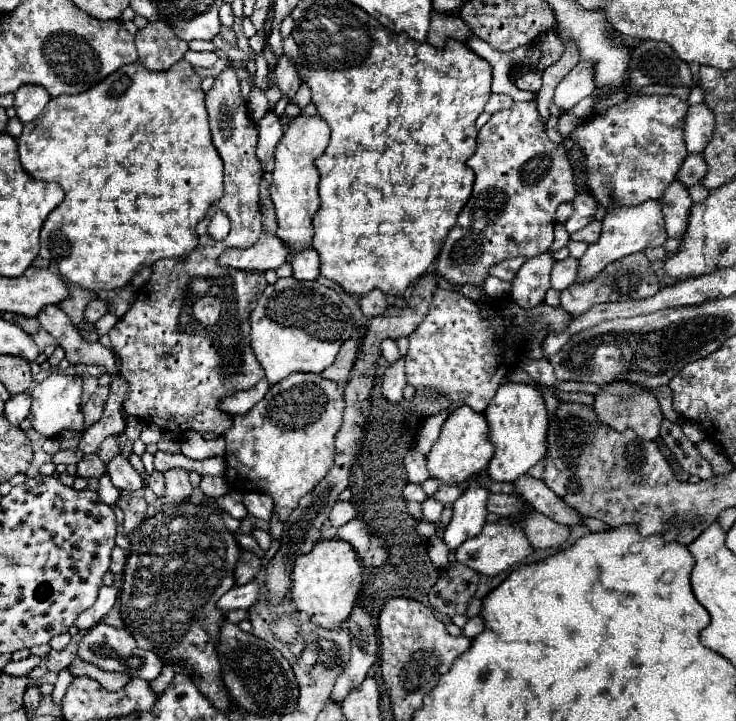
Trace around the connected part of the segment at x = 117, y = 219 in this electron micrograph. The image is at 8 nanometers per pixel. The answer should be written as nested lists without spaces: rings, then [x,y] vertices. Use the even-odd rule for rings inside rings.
[[[184,59],[178,61],[178,65],[172,65],[168,71],[148,71],[140,63],[130,63],[124,65],[122,69],[114,71],[110,77],[94,85],[92,89],[78,93],[78,95],[60,95],[52,99],[40,117],[34,123],[26,123],[22,135],[18,137],[18,153],[20,153],[20,163],[28,171],[30,177],[38,181],[56,181],[64,189],[66,197],[62,205],[58,205],[44,221],[44,227],[40,231],[40,257],[48,259],[50,263],[56,265],[58,273],[64,275],[72,285],[78,285],[80,289],[86,291],[100,291],[100,289],[120,289],[132,281],[132,277],[142,271],[144,267],[150,267],[154,261],[164,259],[164,257],[182,257],[188,255],[196,245],[198,245],[198,235],[196,235],[196,225],[202,221],[208,213],[208,209],[222,197],[222,159],[212,145],[210,139],[210,129],[208,129],[208,113],[204,107],[204,91],[200,87],[200,77],[192,69],[190,63]]]

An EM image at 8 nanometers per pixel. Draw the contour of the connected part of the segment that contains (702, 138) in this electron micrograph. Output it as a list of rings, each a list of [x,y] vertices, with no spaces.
[[[706,103],[688,107],[684,117],[684,141],[686,141],[688,153],[704,151],[704,147],[712,137],[714,125],[716,125],[714,113]]]

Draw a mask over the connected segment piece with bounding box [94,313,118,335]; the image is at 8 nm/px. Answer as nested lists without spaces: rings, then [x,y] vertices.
[[[108,313],[108,315],[104,315],[104,317],[102,317],[94,327],[96,327],[98,335],[106,335],[106,333],[116,325],[116,321],[118,321],[118,319],[116,319],[114,315],[110,315],[110,313]]]

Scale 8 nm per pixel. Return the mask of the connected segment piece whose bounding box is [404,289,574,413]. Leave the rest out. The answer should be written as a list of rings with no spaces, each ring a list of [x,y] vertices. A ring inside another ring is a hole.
[[[436,289],[428,315],[418,325],[418,329],[410,335],[410,349],[404,357],[408,385],[412,385],[414,389],[432,389],[438,395],[446,397],[450,403],[464,403],[474,411],[484,413],[488,401],[502,385],[502,379],[506,379],[508,369],[512,371],[518,365],[520,353],[530,347],[534,335],[538,331],[562,333],[562,329],[566,329],[566,325],[570,325],[572,319],[574,317],[570,317],[570,313],[566,313],[562,307],[552,307],[548,303],[540,303],[534,309],[522,309],[520,305],[514,305],[512,299],[504,299],[500,303],[494,303],[494,307],[490,309],[482,309],[470,297],[464,297],[456,291]]]

